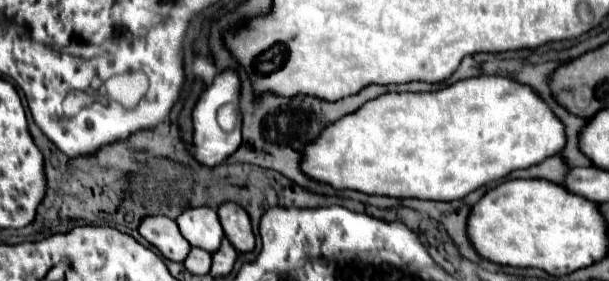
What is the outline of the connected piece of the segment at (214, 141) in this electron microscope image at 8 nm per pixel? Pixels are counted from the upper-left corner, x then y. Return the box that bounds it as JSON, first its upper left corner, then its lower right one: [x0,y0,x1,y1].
[192,71,242,167]

